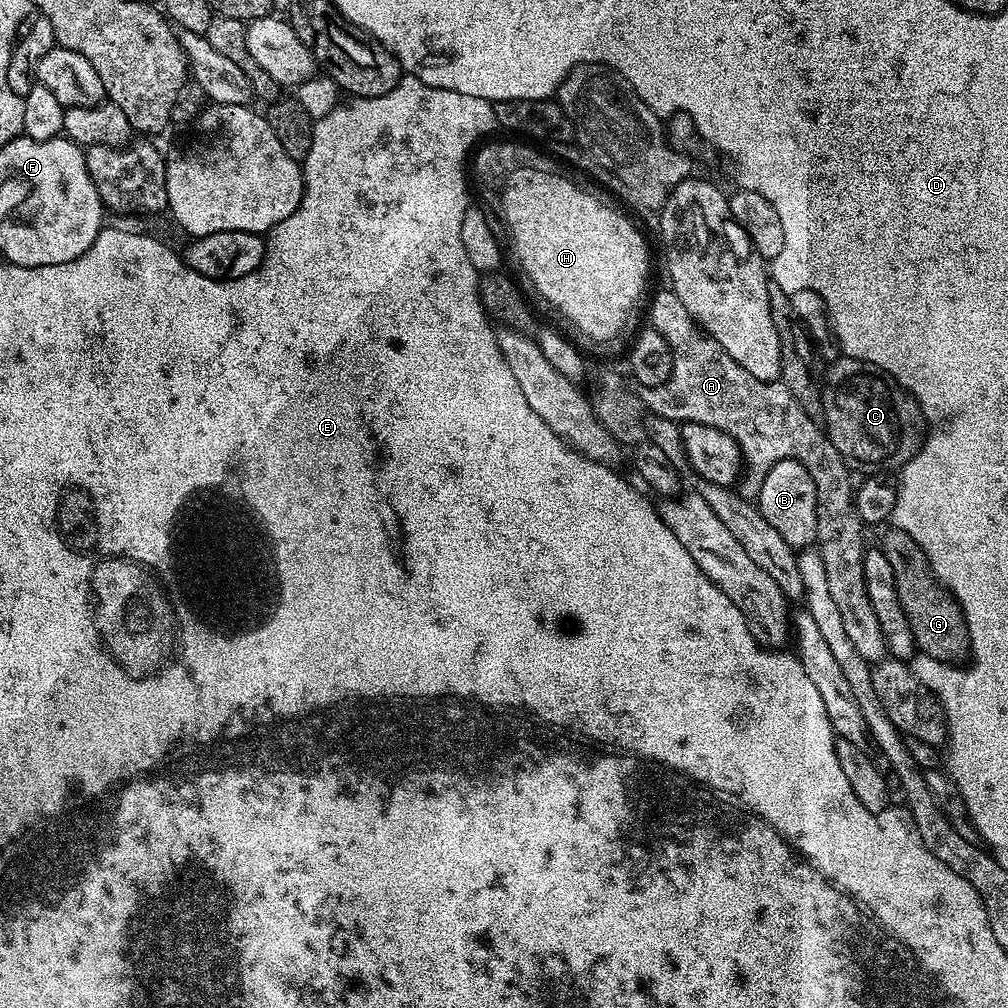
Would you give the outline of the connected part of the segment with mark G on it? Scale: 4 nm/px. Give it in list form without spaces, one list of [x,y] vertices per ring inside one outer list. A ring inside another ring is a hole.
[[[889,527],[889,532],[878,546],[886,554],[886,562],[890,562],[890,570],[894,570],[894,586],[898,598],[902,602],[902,610],[910,622],[910,630],[916,639],[916,647],[921,653],[943,664],[956,664],[969,655],[968,627],[961,610],[951,592],[932,574],[926,554],[920,549],[920,543],[901,528]]]

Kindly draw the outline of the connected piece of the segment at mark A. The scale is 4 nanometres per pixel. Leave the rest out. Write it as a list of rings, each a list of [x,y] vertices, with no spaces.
[[[671,290],[660,292],[652,300],[652,305],[648,308],[647,323],[654,329],[658,330],[658,334],[662,334],[662,338],[666,338],[666,342],[672,351],[672,369],[668,380],[661,384],[659,388],[649,391],[646,396],[646,404],[655,415],[664,416],[666,419],[675,420],[677,422],[698,422],[706,426],[714,426],[718,430],[722,430],[726,435],[734,437],[736,440],[744,440],[744,444],[752,444],[752,448],[756,448],[756,460],[774,460],[776,456],[785,456],[787,460],[799,460],[802,466],[806,466],[806,470],[810,474],[810,478],[816,487],[816,509],[818,510],[818,526],[816,527],[816,544],[822,558],[822,566],[826,566],[826,579],[830,581],[830,598],[834,598],[834,602],[838,605],[838,614],[842,614],[842,622],[846,626],[846,634],[850,634],[850,642],[854,642],[854,646],[858,650],[858,654],[862,654],[865,658],[871,657],[871,644],[879,645],[880,627],[878,626],[878,618],[874,618],[874,606],[870,606],[868,595],[866,594],[866,582],[864,581],[864,553],[866,551],[866,543],[864,544],[865,525],[860,523],[856,506],[854,503],[854,480],[848,477],[850,471],[849,465],[842,458],[842,454],[838,454],[838,450],[834,450],[834,446],[828,441],[828,437],[821,425],[815,420],[811,420],[806,413],[804,407],[792,396],[792,391],[786,387],[783,382],[773,382],[770,380],[759,380],[754,378],[754,374],[750,374],[746,370],[742,370],[742,366],[738,366],[734,362],[734,358],[730,358],[730,354],[726,354],[726,350],[722,350],[722,346],[714,337],[709,336],[695,320],[690,318],[690,314],[686,310],[686,306],[682,306],[682,302],[678,302],[678,298]]]

